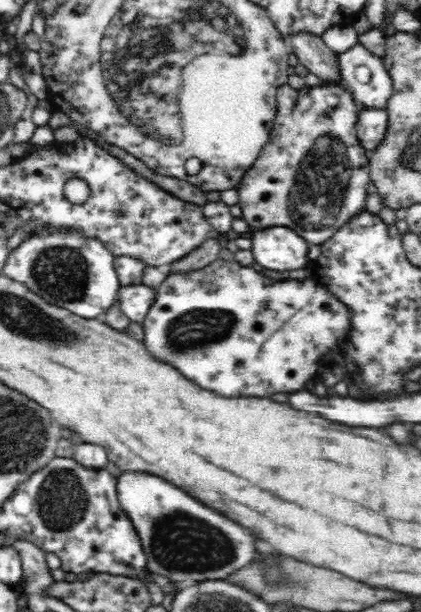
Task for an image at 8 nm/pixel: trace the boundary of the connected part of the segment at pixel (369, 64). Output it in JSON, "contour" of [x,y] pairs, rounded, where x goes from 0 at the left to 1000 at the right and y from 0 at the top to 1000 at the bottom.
{"contour":[[[848,70],[819,87],[803,85],[803,92],[815,126],[812,141],[834,149],[834,154],[855,168],[862,168],[865,175],[914,176],[936,144],[926,121],[910,105],[910,95],[888,90],[855,70]]]}

